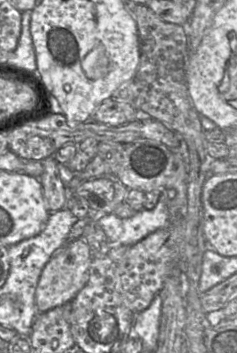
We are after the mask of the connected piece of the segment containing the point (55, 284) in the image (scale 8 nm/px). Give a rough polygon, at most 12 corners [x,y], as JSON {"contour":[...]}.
{"contour":[[83,237],[43,268],[37,316],[69,304],[88,281],[92,252]]}

